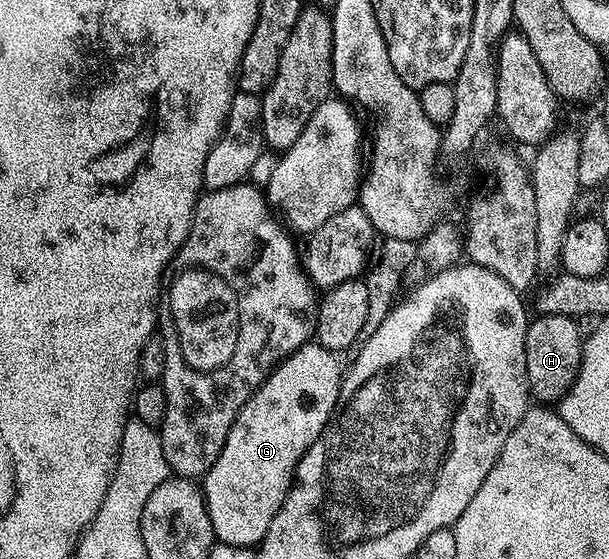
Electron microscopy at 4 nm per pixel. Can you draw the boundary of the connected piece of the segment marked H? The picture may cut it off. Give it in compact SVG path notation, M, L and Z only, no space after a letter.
M549 314L536 315L527 326L525 340L528 393L540 405L555 406L573 386L583 361L584 336L579 333L576 317Z

